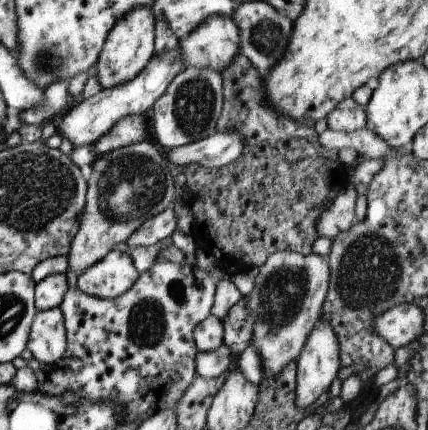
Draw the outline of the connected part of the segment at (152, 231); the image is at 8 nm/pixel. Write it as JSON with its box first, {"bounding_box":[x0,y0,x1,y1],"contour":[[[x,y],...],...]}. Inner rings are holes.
{"bounding_box":[128,209,178,248],"contour":[[[175,209],[166,210],[149,220],[146,220],[142,224],[141,228],[138,228],[128,238],[129,248],[136,248],[138,246],[150,247],[166,238],[170,238],[173,232],[177,229],[178,219]]]}

